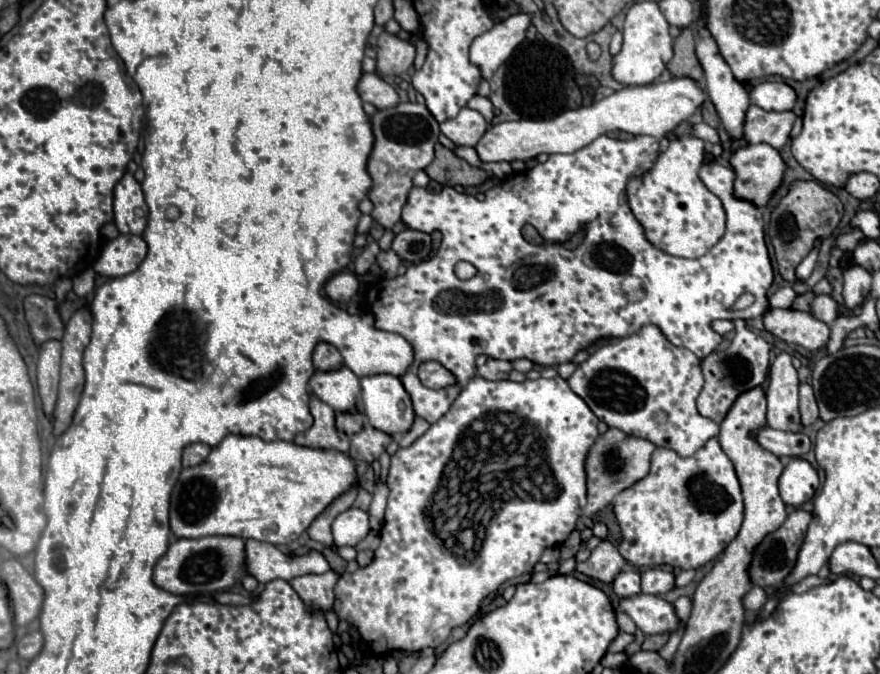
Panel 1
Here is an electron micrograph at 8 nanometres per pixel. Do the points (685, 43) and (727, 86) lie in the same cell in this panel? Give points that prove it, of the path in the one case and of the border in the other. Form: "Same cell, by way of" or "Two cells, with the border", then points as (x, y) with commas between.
Two cells, with the border (695, 27), (697, 34), (697, 57), (699, 58), (699, 63), (701, 64), (701, 67), (704, 71), (704, 80), (702, 83)

